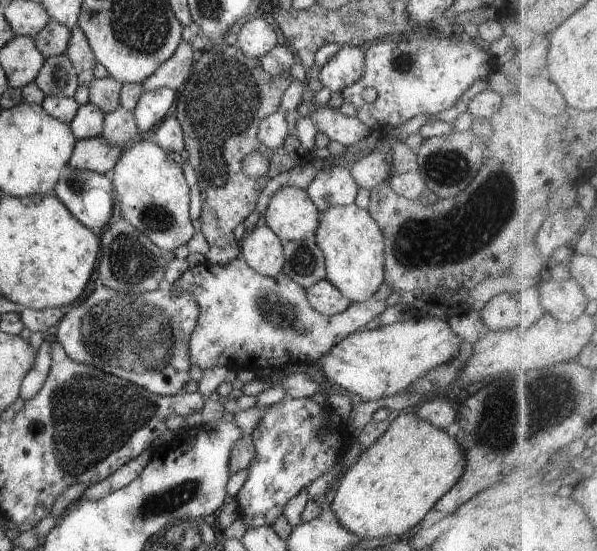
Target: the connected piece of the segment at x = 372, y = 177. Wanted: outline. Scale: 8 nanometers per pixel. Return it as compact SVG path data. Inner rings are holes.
M376 149L362 159L358 159L348 169L360 189L368 191L372 191L376 185L385 182L392 172L391 166L386 163L385 154Z

